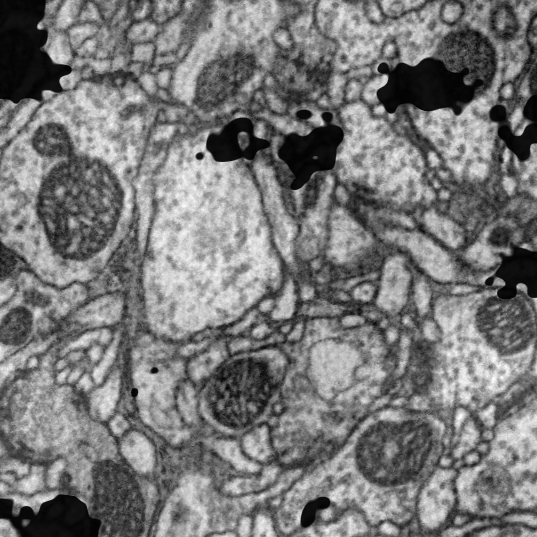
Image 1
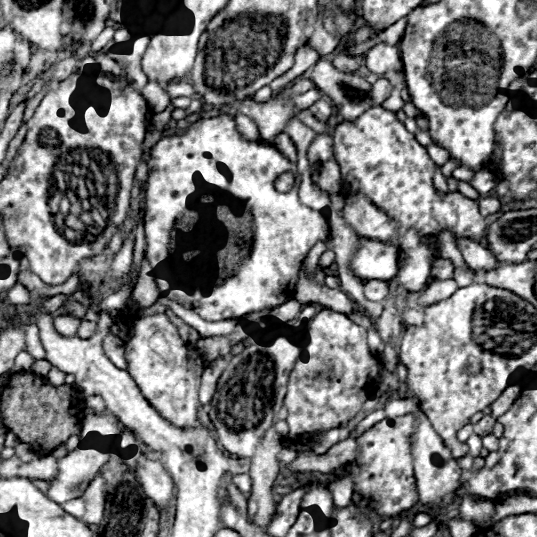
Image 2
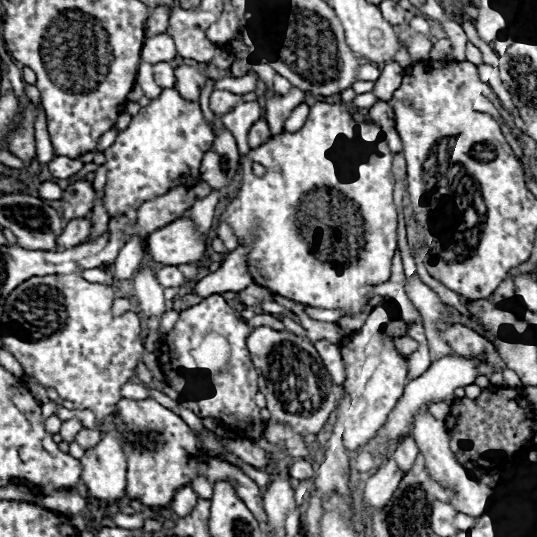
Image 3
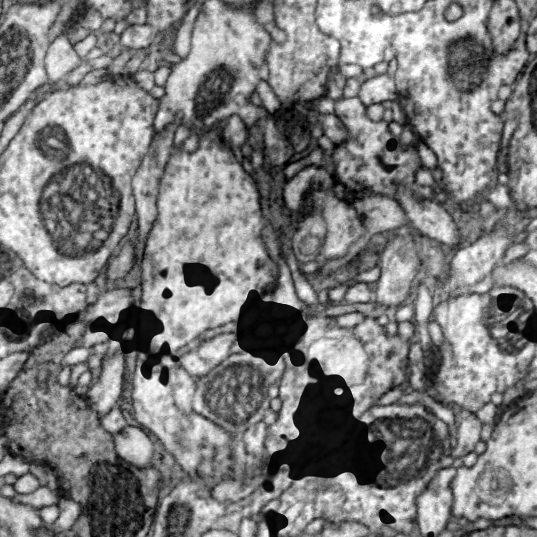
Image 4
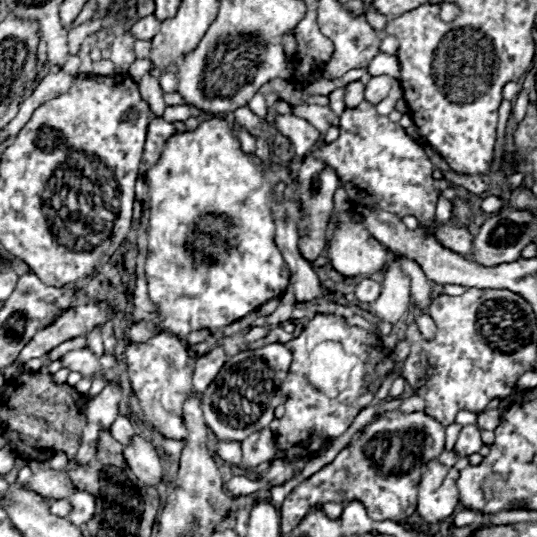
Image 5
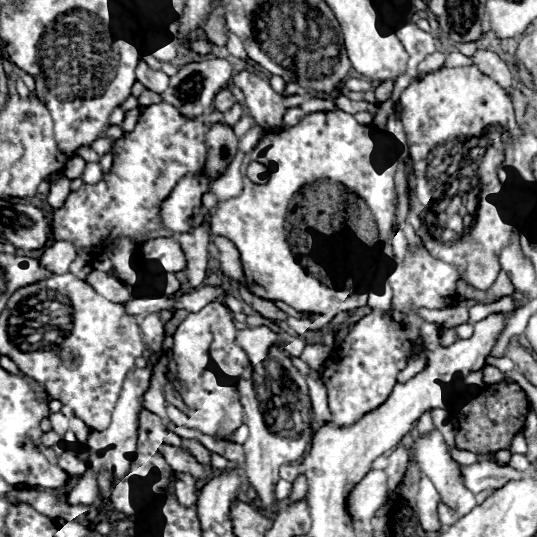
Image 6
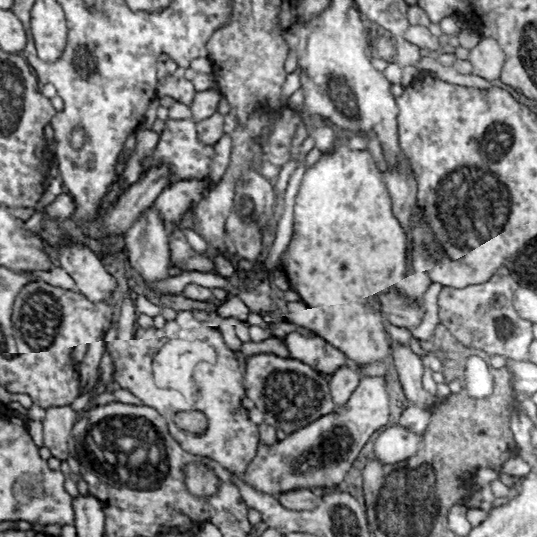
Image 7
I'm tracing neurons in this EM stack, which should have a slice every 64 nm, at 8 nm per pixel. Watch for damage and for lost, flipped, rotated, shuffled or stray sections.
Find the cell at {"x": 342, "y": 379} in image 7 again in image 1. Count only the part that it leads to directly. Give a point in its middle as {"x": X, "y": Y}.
{"x": 187, "y": 397}

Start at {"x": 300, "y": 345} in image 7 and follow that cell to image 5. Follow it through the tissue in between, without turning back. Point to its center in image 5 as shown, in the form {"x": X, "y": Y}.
{"x": 208, "y": 367}

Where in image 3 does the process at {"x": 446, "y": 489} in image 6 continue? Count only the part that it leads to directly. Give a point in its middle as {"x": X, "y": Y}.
{"x": 472, "y": 497}

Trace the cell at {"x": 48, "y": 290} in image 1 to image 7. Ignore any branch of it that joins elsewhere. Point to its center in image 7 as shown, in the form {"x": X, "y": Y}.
{"x": 482, "y": 316}

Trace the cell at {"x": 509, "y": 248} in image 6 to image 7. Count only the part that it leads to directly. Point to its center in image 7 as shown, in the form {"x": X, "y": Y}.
{"x": 525, "y": 302}

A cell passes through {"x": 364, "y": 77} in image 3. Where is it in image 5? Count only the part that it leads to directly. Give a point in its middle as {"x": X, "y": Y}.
{"x": 169, "y": 82}

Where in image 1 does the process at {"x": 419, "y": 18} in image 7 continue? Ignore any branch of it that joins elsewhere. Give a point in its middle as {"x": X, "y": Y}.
{"x": 144, "y": 10}

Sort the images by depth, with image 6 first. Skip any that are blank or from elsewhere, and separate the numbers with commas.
6, 2, 3, 5, 1, 4, 7

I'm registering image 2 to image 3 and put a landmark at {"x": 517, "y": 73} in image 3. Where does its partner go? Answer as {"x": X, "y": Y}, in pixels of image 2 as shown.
{"x": 14, "y": 59}

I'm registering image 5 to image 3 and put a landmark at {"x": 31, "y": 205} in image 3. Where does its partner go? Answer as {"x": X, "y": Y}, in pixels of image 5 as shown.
{"x": 510, "y": 219}

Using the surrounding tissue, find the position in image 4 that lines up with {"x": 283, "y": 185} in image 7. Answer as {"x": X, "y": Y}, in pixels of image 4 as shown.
{"x": 267, "y": 188}

